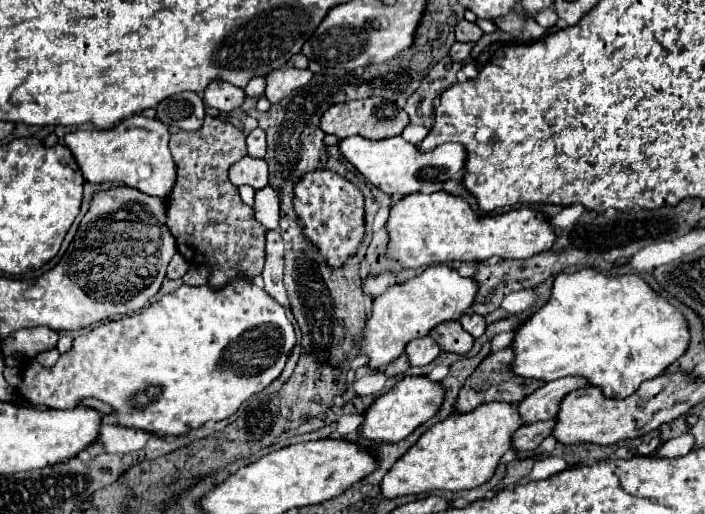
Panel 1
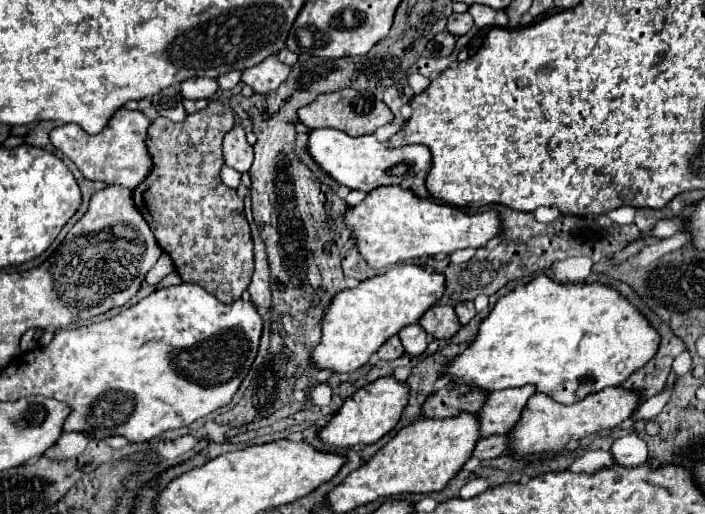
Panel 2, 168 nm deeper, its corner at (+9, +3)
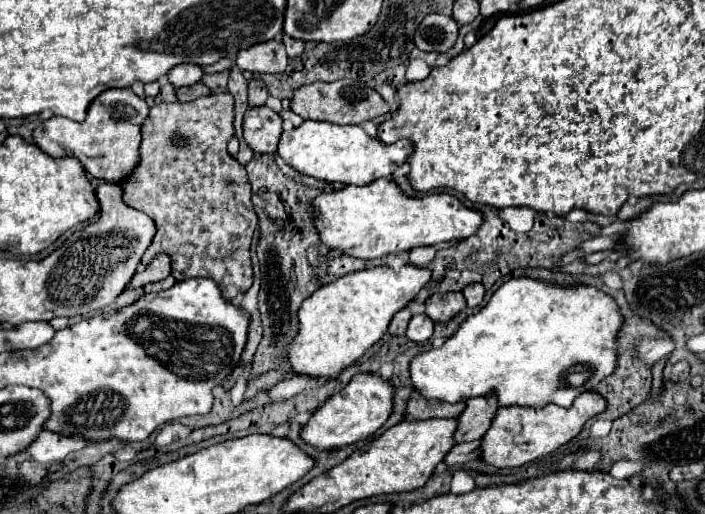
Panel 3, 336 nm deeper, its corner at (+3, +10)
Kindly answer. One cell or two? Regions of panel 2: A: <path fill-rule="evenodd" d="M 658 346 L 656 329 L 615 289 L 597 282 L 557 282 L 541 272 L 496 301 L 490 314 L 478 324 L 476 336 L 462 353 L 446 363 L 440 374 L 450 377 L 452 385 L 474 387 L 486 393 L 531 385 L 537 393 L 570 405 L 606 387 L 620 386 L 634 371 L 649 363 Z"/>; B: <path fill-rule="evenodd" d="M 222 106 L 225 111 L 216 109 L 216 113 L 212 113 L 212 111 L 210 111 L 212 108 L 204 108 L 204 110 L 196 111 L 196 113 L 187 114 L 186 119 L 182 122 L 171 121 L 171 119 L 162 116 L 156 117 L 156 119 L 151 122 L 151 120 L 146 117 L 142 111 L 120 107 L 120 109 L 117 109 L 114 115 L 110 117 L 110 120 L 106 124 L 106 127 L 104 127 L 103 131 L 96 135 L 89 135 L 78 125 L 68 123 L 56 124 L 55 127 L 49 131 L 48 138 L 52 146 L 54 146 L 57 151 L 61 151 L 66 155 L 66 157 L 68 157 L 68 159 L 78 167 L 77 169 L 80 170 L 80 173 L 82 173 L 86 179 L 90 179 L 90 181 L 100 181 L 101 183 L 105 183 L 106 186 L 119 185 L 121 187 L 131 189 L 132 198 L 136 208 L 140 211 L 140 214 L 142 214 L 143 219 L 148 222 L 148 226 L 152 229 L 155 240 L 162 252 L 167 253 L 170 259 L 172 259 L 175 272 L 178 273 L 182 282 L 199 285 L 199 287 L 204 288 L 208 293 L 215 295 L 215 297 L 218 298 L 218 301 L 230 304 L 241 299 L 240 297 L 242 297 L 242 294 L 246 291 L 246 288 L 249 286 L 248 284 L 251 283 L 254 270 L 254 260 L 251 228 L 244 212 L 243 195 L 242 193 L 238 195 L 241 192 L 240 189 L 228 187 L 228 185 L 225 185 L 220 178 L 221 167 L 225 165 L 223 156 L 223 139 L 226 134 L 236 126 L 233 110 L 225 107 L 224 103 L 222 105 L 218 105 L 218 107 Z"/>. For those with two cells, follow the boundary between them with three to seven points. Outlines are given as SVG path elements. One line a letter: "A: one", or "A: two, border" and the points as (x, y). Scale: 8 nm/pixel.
A: one
B: two, border (150, 121), (146, 130), (145, 147), (150, 155), (151, 167), (142, 182), (132, 190)

